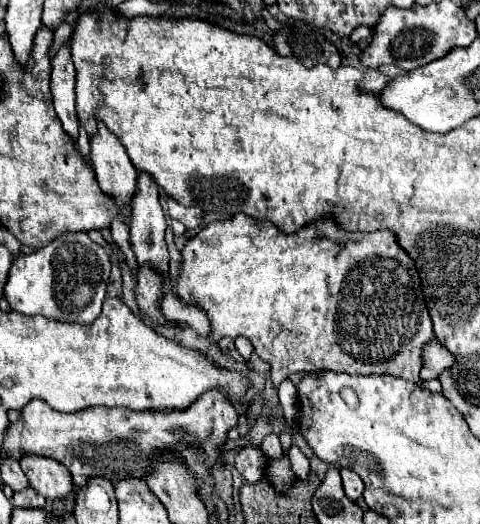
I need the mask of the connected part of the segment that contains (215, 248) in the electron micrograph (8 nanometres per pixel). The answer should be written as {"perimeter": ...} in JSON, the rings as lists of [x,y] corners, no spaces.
{"perimeter":[[[235,214],[223,222],[211,222],[205,226],[195,238],[191,238],[181,250],[183,256],[183,272],[177,280],[179,296],[187,304],[195,304],[203,308],[211,320],[211,342],[219,342],[221,338],[249,338],[255,352],[261,360],[271,364],[271,380],[276,391],[279,384],[291,374],[317,374],[323,370],[329,372],[347,372],[347,374],[391,374],[409,382],[419,384],[419,370],[423,366],[423,348],[433,340],[433,326],[425,306],[425,298],[421,294],[421,278],[413,266],[413,260],[405,250],[401,250],[397,236],[391,230],[377,232],[349,232],[337,224],[333,216],[323,216],[319,220],[309,222],[305,228],[295,234],[283,234],[269,220],[257,220],[247,214]]]}

